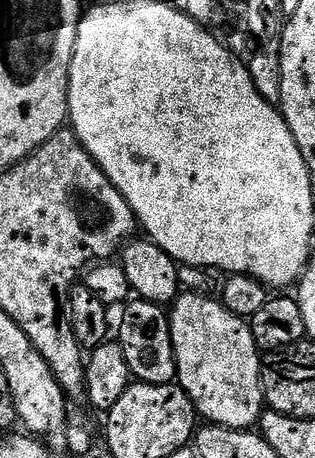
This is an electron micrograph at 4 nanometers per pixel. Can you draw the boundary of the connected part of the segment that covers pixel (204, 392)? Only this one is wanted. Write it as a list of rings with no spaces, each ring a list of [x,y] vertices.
[[[181,292],[176,300],[170,306],[170,331],[172,332],[172,346],[174,347],[174,355],[176,356],[176,376],[180,388],[186,391],[186,395],[192,401],[193,407],[197,414],[205,422],[221,425],[227,429],[247,429],[251,430],[253,426],[259,422],[261,413],[265,412],[266,402],[264,399],[264,388],[260,382],[260,362],[262,360],[262,350],[254,343],[254,335],[252,334],[252,326],[247,320],[238,315],[234,315],[225,307],[223,300],[212,297],[203,297],[200,293]]]

